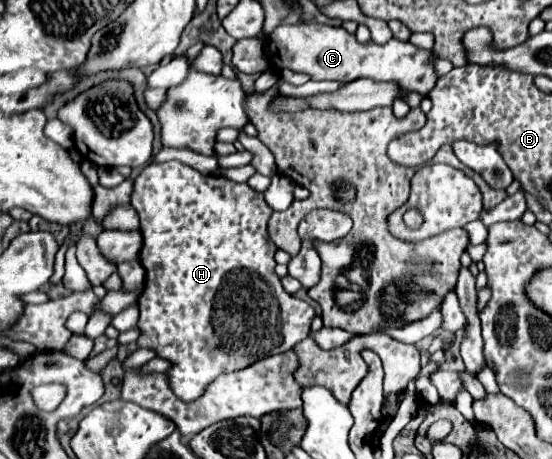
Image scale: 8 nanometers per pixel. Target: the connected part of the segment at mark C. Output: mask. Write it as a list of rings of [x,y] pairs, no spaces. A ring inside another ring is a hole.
[[[320,23],[280,25],[268,35],[266,49],[270,57],[270,67],[276,71],[292,69],[308,73],[314,81],[334,79],[344,83],[358,77],[368,77],[372,81],[394,81],[400,87],[400,97],[406,97],[412,91],[428,95],[438,79],[432,65],[432,59],[436,57],[434,51],[418,49],[410,41],[398,39],[390,39],[386,45],[376,45],[374,41],[360,45],[356,37],[346,33],[342,27],[328,27]]]

